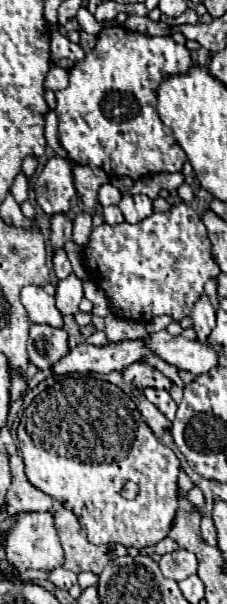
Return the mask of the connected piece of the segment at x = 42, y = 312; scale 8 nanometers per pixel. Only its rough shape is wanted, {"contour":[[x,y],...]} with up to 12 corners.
{"contour":[[25,286],[21,302],[35,324],[63,328],[55,298],[41,286]]}

